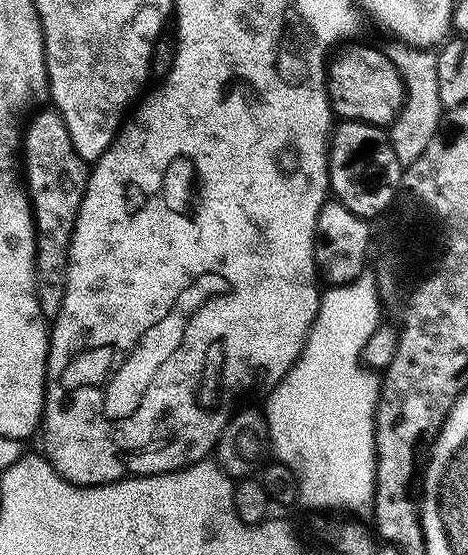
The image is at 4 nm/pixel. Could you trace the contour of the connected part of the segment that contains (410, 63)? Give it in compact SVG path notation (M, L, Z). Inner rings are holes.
M388 41L383 51L391 59L392 65L399 71L399 76L404 82L405 100L399 115L388 127L391 144L394 147L395 156L403 166L423 154L427 143L440 128L445 114L445 107L440 101L438 84L438 58L434 49L419 48L413 44L401 41Z

